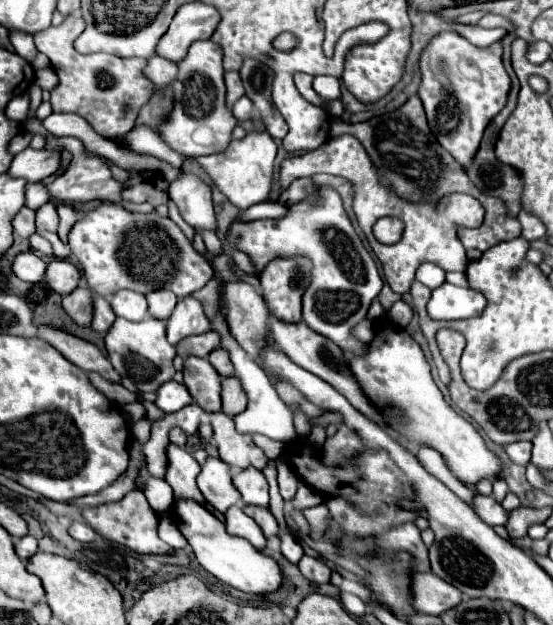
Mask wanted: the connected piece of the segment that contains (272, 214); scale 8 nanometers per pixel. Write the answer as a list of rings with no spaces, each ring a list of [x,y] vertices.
[[[261,202],[261,204],[255,204],[249,210],[241,212],[241,220],[251,222],[251,220],[261,220],[261,218],[283,218],[287,212],[289,212],[289,208],[279,202]]]

